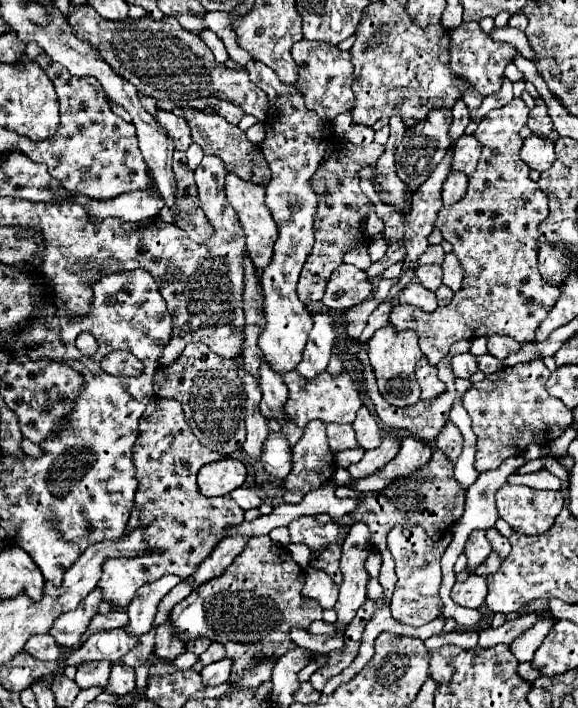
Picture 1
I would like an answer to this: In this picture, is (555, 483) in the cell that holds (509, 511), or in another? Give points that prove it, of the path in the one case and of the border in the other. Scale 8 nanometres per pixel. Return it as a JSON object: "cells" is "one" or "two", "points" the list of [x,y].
{"cells":"two","points":[[507,482],[510,482],[511,484],[525,485],[530,487],[531,489],[538,489],[539,491],[560,491]]}

